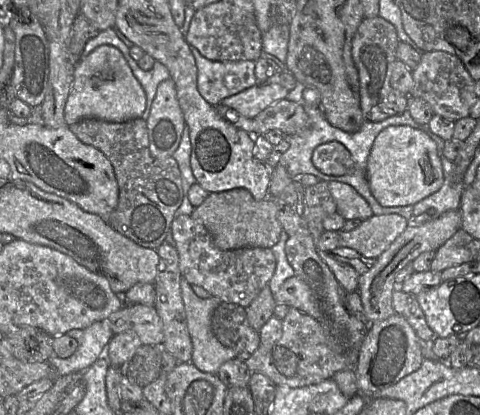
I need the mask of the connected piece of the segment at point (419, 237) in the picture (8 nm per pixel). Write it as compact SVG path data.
M459 209L447 211L420 226L407 226L388 249L376 259L371 268L360 275L358 292L369 323L385 320L396 313L392 304L396 275L423 252L438 250L461 226L462 217Z

